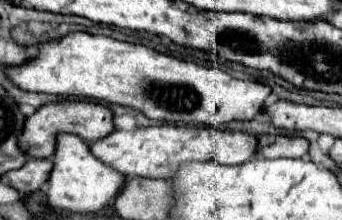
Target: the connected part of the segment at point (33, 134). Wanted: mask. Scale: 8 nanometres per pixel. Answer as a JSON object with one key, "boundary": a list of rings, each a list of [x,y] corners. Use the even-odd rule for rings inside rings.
{"boundary":[[[57,101],[39,107],[31,117],[25,119],[23,135],[19,137],[19,149],[29,157],[49,157],[55,151],[55,135],[57,133],[73,133],[89,143],[109,135],[113,131],[113,115],[107,107],[91,101]]]}

